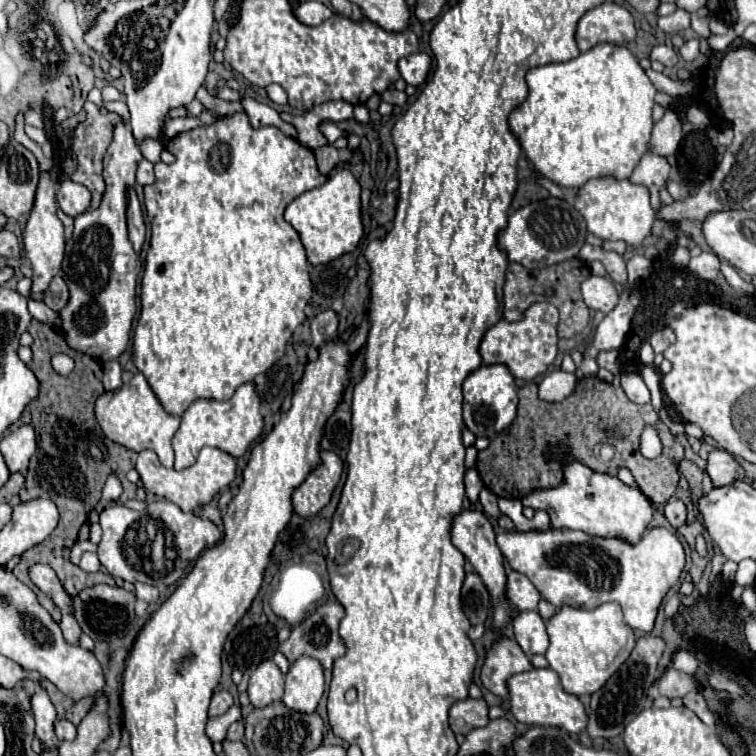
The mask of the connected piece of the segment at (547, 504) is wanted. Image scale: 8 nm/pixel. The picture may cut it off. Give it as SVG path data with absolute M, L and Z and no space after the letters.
M547 446L543 454L545 460L561 464L563 482L555 488L533 490L523 498L523 506L545 510L553 528L583 530L593 536L621 536L629 542L637 542L641 538L647 524L651 522L653 506L637 486L627 486L617 476L595 472L577 458L569 458L571 452L567 446Z

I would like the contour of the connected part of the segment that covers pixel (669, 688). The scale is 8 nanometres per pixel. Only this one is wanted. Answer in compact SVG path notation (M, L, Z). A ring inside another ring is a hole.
M671 666L665 670L665 674L659 678L659 692L665 698L683 698L687 692L695 690L695 678L683 672L673 670Z

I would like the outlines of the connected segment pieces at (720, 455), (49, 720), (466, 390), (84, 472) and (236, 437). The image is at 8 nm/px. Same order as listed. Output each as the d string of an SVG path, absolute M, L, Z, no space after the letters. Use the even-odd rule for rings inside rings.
M719 448L709 452L705 470L711 476L713 486L725 486L735 480L743 480L743 468L739 466L739 462L729 452Z
M43 688L33 696L33 714L35 714L35 724L37 724L35 730L37 730L37 736L41 738L43 750L45 752L57 750L59 748L59 738L55 736L57 712Z
M491 364L491 366L481 366L475 372L471 372L465 382L463 382L463 420L465 426L475 434L475 436L487 436L493 438L497 432L505 430L517 410L517 386L515 378L509 372L505 364Z
M33 320L29 334L35 338L35 342L31 346L33 360L29 362L29 368L37 374L39 384L41 384L41 392L39 392L37 402L33 402L29 406L29 410L33 414L33 428L35 428L39 440L37 440L37 454L31 458L29 472L27 472L29 474L29 498L25 498L25 494L19 494L19 496L23 502L29 502L35 498L51 500L59 508L59 526L53 530L53 534L49 538L45 538L45 542L37 544L21 554L21 560L15 566L13 574L23 584L27 584L33 592L39 592L33 586L33 582L29 580L25 570L33 562L49 564L57 572L61 572L63 584L69 584L67 592L71 596L77 596L83 588L91 588L95 584L111 580L109 574L87 574L69 562L69 552L71 552L73 544L77 542L79 528L85 524L89 510L101 502L101 490L107 482L107 476L109 474L119 476L119 480L123 484L123 494L119 496L119 502L123 502L123 504L129 498L143 500L145 490L141 486L125 480L125 474L135 466L137 454L123 448L121 444L109 442L103 436L103 432L95 420L93 402L103 392L103 384L99 380L101 378L101 364L97 360L93 360L91 356L69 348L63 334L57 328L51 328L51 326L45 326L41 322ZM61 350L75 360L75 368L67 376L55 374L49 364L51 356ZM63 576L69 576L69 578L63 578Z
M243 384L237 388L237 392L227 402L217 400L195 400L185 414L181 416L181 426L177 434L173 436L173 450L175 450L175 470L185 470L193 466L193 462L199 456L199 450L205 446L219 448L233 458L239 458L245 454L245 450L257 440L257 436L263 430L263 418L259 414L259 398L255 394L253 384Z

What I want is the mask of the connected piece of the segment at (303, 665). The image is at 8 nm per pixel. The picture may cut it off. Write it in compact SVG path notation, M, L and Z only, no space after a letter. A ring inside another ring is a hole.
M299 658L291 664L285 676L285 696L283 702L287 708L313 714L325 690L323 668L315 658Z

